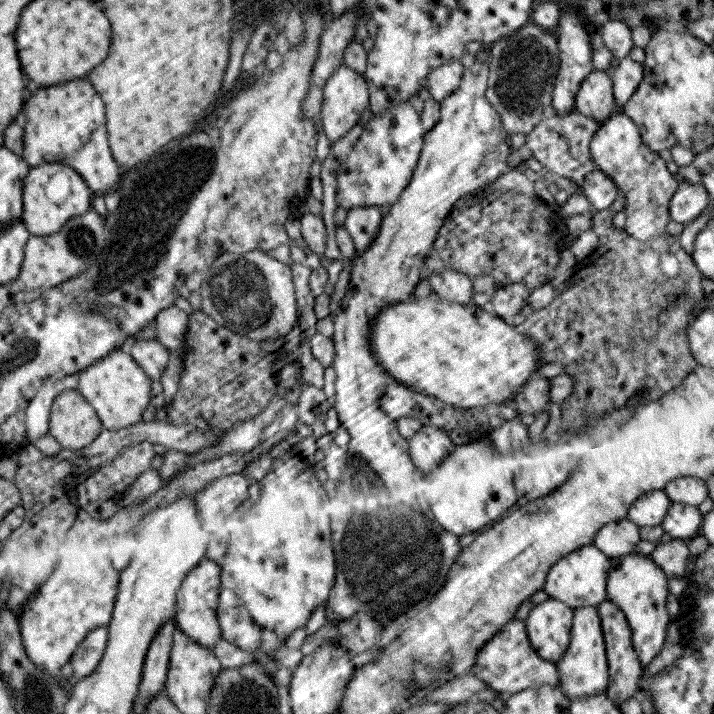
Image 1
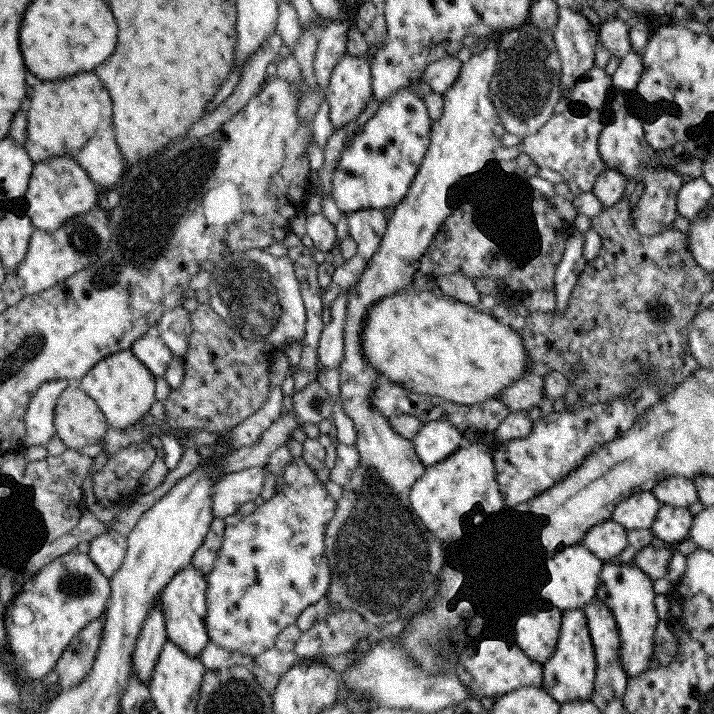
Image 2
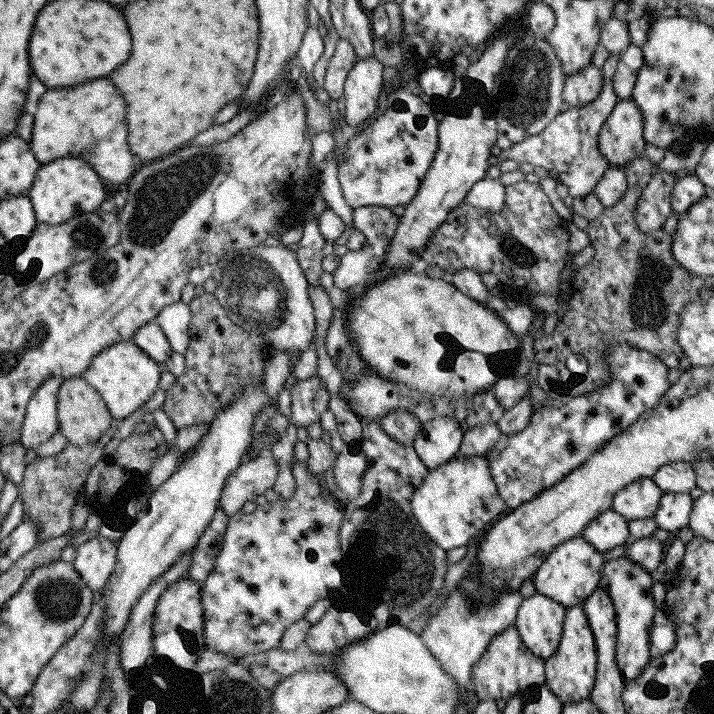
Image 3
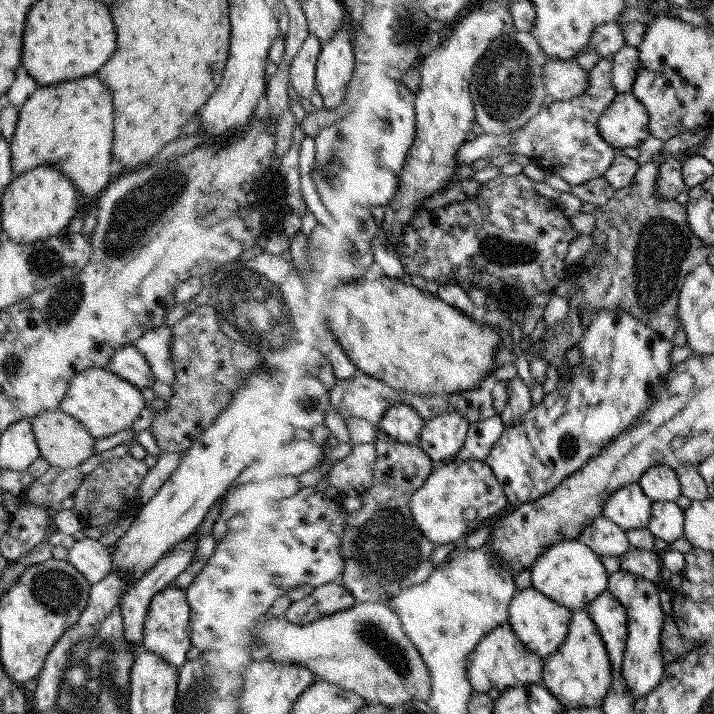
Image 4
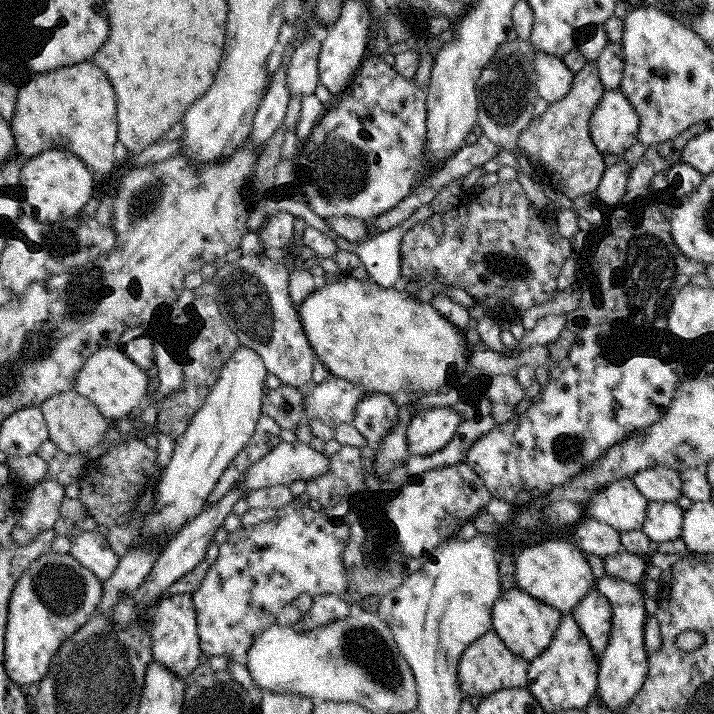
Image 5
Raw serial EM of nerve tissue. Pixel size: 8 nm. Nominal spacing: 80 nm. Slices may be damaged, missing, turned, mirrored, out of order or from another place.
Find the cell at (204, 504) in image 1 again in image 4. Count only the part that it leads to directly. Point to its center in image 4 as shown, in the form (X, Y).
(293, 460)

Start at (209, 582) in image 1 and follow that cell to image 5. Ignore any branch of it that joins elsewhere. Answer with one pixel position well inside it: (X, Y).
(173, 627)

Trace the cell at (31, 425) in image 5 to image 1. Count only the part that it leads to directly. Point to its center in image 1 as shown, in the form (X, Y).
(38, 418)

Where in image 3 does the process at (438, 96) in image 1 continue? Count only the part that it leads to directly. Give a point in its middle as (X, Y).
(436, 83)

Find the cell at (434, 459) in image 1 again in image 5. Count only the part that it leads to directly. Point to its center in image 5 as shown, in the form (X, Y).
(431, 431)

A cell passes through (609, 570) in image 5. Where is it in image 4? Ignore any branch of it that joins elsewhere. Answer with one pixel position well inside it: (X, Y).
(644, 564)

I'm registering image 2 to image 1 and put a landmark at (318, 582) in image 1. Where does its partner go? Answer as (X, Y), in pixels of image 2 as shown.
(310, 584)

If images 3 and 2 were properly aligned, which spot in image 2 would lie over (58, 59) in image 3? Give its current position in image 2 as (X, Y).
(46, 46)

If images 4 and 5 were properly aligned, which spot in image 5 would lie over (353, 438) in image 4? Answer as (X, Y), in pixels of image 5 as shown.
(337, 439)

